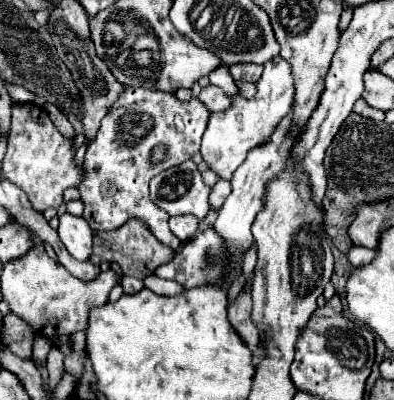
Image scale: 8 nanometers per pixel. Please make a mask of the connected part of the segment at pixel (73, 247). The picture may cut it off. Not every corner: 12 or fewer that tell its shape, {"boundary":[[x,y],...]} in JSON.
{"boundary":[[59,216],[59,238],[77,260],[91,256],[91,228],[83,218]]}

